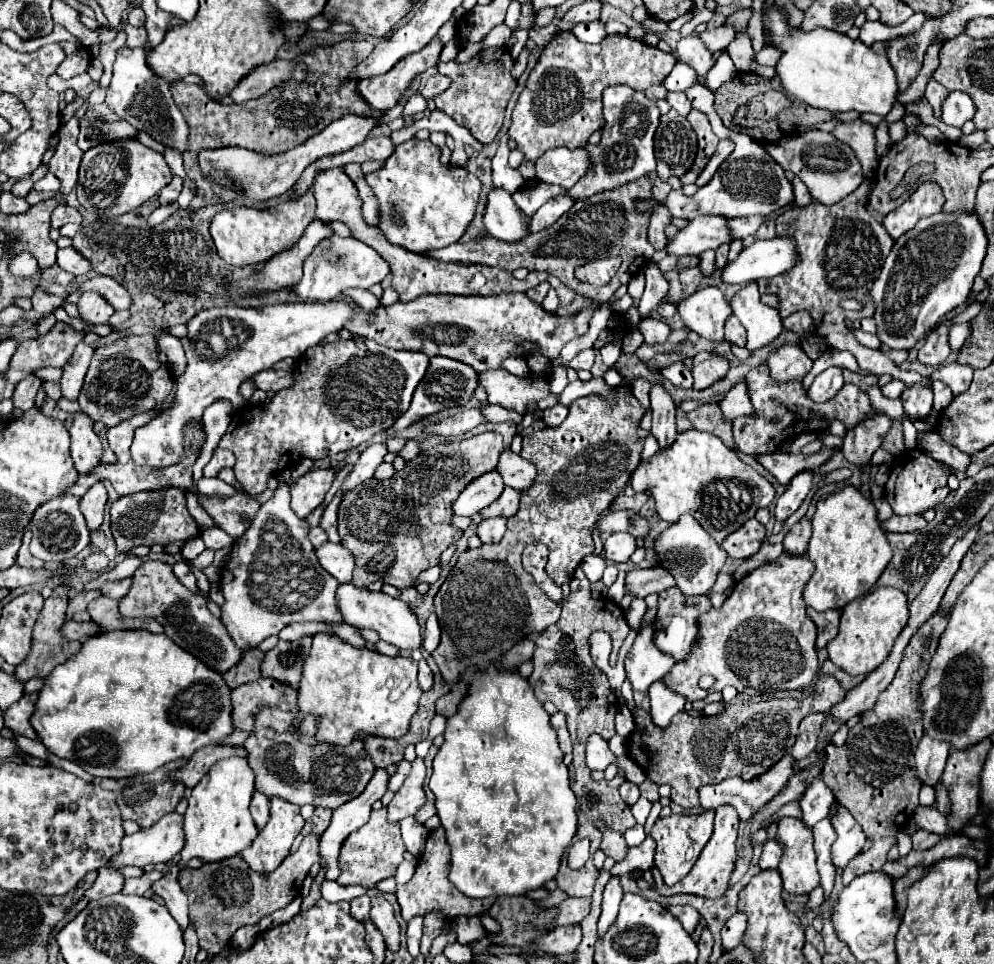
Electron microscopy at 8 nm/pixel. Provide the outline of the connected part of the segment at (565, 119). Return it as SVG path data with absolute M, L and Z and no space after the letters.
M572 32L556 34L542 50L538 64L528 76L526 88L516 100L508 136L516 142L518 150L522 150L524 160L530 162L556 146L580 148L588 144L594 130L604 126L602 92L606 88L626 84L644 92L654 84L662 84L674 64L674 54L624 34L606 36L600 44L584 44Z

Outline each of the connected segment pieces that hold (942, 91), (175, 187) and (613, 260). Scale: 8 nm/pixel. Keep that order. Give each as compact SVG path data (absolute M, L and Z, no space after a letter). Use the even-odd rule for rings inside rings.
M932 78L932 80L926 84L926 92L924 92L924 96L926 96L926 98L928 98L928 102L932 104L934 114L936 114L936 116L940 116L940 106L942 106L944 98L948 96L948 90Z
M174 176L172 180L170 180L170 184L166 184L162 190L160 190L160 204L168 204L168 202L174 202L176 198L178 198L178 194L180 194L180 190L182 190L182 178L180 176Z
M609 256L606 260L596 260L596 262L588 262L586 266L580 266L575 271L575 276L583 282L588 282L596 287L602 287L609 283L612 276L618 272L620 266L619 256Z

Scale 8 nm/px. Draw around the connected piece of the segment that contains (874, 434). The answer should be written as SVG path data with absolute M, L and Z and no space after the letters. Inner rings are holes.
M876 414L874 418L868 418L856 428L848 430L842 444L844 456L856 466L866 464L872 458L872 454L880 448L886 432L890 430L890 424L892 422L886 414Z

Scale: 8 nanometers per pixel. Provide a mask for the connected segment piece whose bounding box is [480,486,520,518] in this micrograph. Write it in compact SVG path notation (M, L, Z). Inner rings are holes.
M506 486L502 496L494 504L486 506L480 514L482 514L482 518L494 518L494 516L510 518L518 512L518 502L520 502L520 490L514 490L514 488Z

